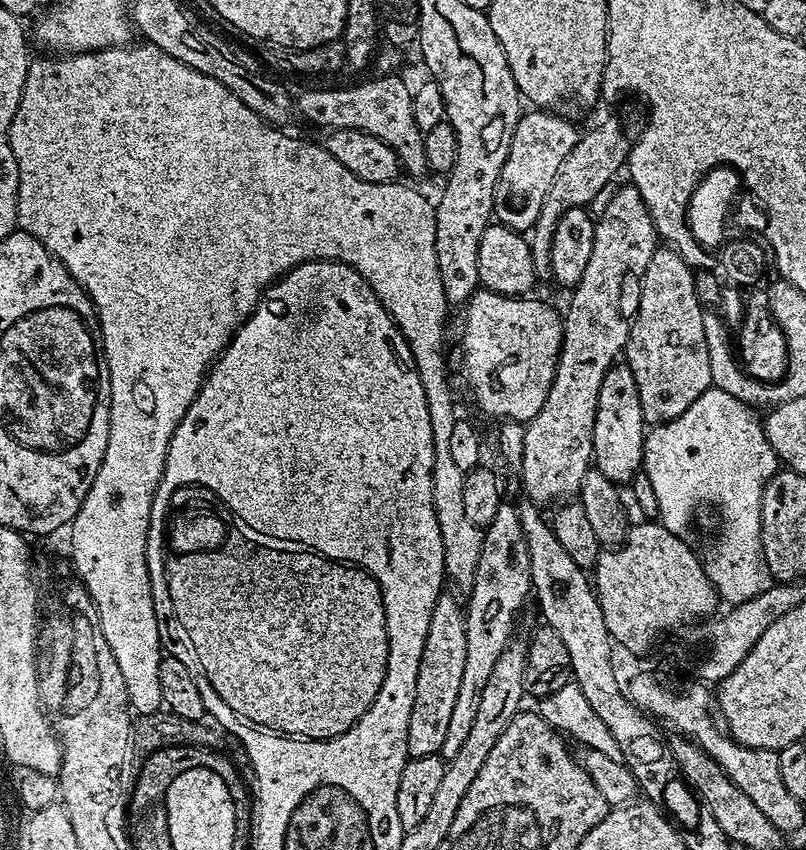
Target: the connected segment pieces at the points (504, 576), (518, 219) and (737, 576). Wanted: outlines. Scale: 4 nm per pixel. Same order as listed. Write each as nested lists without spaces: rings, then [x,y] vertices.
[[[505,502],[501,504],[498,514],[495,515],[494,522],[489,524],[484,532],[484,545],[482,546],[482,554],[480,555],[480,561],[476,567],[476,577],[473,578],[470,591],[472,594],[467,604],[466,602],[466,615],[464,621],[466,622],[466,670],[462,670],[462,683],[458,685],[458,698],[454,702],[454,711],[450,713],[450,723],[446,729],[446,738],[442,742],[442,746],[439,750],[439,755],[443,757],[445,761],[450,761],[456,757],[458,750],[462,747],[462,742],[466,742],[466,737],[469,736],[470,730],[474,726],[474,717],[478,714],[478,705],[480,699],[482,699],[482,689],[486,687],[486,681],[490,679],[490,673],[494,670],[494,662],[498,662],[498,658],[502,655],[502,650],[506,650],[506,646],[512,641],[516,628],[516,615],[524,608],[524,603],[527,602],[528,596],[530,600],[530,593],[533,591],[531,580],[531,568],[530,568],[530,552],[527,549],[527,538],[523,534],[522,530],[522,518],[517,516],[517,510],[513,503]]]
[[[532,110],[536,112],[525,111],[520,117],[518,126],[514,130],[514,138],[510,142],[510,154],[502,166],[500,181],[496,187],[496,210],[495,219],[504,224],[507,228],[521,234],[531,233],[538,222],[538,214],[542,214],[542,206],[546,202],[546,194],[550,194],[550,186],[554,186],[554,174],[566,162],[566,154],[574,150],[574,146],[581,138],[581,133],[576,132],[576,128],[564,116],[556,116],[552,110]]]
[[[715,386],[706,389],[704,393],[697,398],[693,404],[686,410],[682,410],[682,414],[678,414],[678,418],[667,420],[665,424],[655,425],[645,435],[644,438],[644,462],[642,465],[643,475],[650,478],[650,486],[654,486],[654,498],[658,498],[658,506],[660,514],[658,517],[659,523],[663,524],[666,530],[670,530],[670,534],[684,538],[689,534],[688,527],[692,524],[692,515],[696,512],[696,507],[699,504],[713,504],[720,511],[720,529],[716,532],[716,537],[712,540],[712,545],[708,548],[708,553],[703,553],[702,563],[704,573],[710,578],[710,582],[716,588],[717,597],[721,601],[729,600],[729,605],[735,605],[746,602],[747,599],[752,599],[770,585],[770,577],[768,575],[768,567],[764,561],[764,551],[762,550],[762,538],[760,537],[760,519],[762,518],[762,494],[766,490],[766,482],[770,482],[770,478],[778,470],[778,461],[776,459],[776,451],[770,446],[770,442],[764,433],[763,419],[758,415],[757,409],[750,404],[743,404],[738,398],[734,398],[734,394],[726,394],[726,390]]]

